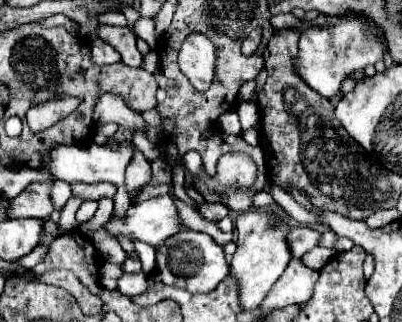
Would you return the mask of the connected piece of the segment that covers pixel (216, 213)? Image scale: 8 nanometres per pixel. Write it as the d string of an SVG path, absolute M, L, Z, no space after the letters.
M217 202L217 204L205 204L205 206L199 206L199 212L201 212L207 220L217 222L217 220L221 220L221 218L225 218L225 216L229 214L229 208Z

